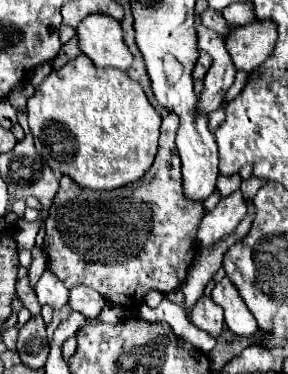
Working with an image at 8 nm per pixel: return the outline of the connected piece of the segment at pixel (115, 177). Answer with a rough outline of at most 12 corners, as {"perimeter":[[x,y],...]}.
{"perimeter":[[85,54],[27,102],[35,148],[91,190],[139,180],[161,116]]}

